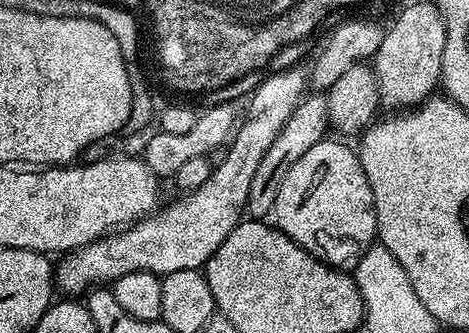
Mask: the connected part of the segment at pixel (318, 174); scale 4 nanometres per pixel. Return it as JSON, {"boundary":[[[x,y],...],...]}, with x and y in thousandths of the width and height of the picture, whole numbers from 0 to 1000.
{"boundary":[[[695,411],[670,447],[652,447],[627,495],[618,495],[618,520],[601,541],[601,568],[593,568],[593,592],[584,625],[584,670],[608,706],[616,706],[644,748],[652,748],[674,778],[684,778],[708,802],[727,808],[757,805],[765,778],[804,727],[802,631],[797,592],[789,568],[789,544],[780,544],[780,520],[768,492],[765,462],[751,453],[733,426],[716,411]]]}

